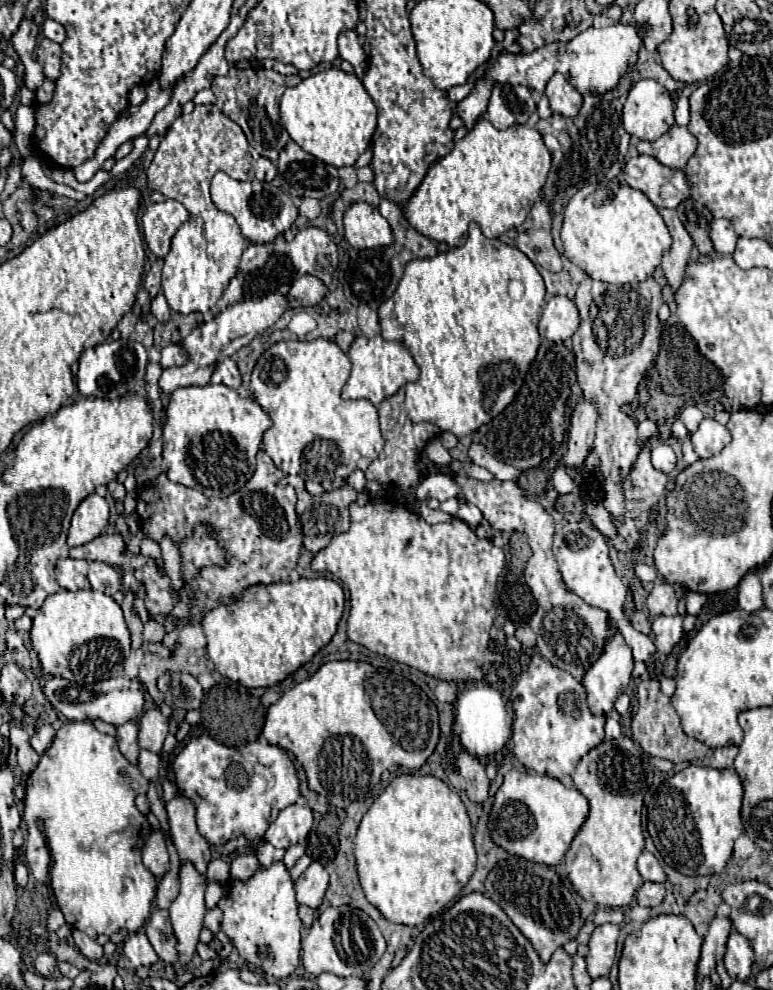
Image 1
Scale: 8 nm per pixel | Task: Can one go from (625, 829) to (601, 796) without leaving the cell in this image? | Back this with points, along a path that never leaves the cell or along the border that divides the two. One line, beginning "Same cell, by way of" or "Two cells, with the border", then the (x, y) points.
Same cell, by way of (613, 814)

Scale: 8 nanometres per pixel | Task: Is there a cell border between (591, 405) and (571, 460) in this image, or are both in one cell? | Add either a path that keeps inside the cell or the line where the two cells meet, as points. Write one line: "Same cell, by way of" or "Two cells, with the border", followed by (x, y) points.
Same cell, by way of (574, 457)

